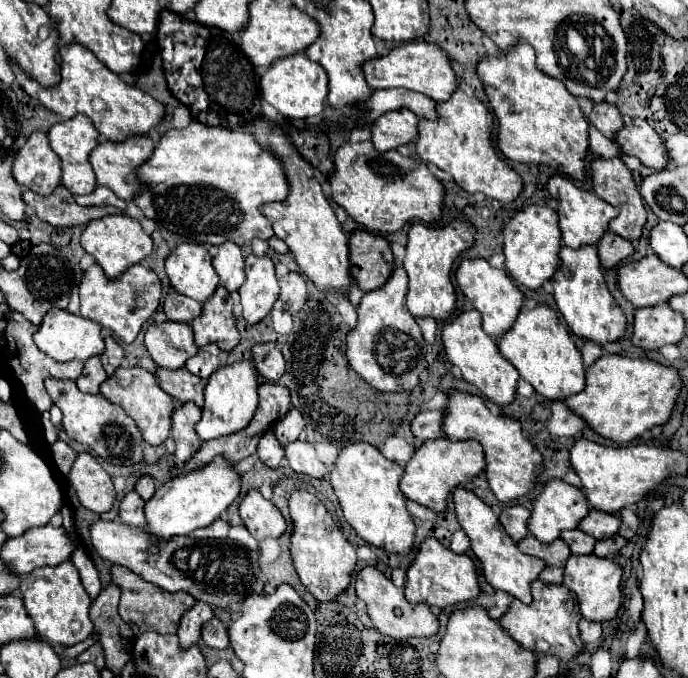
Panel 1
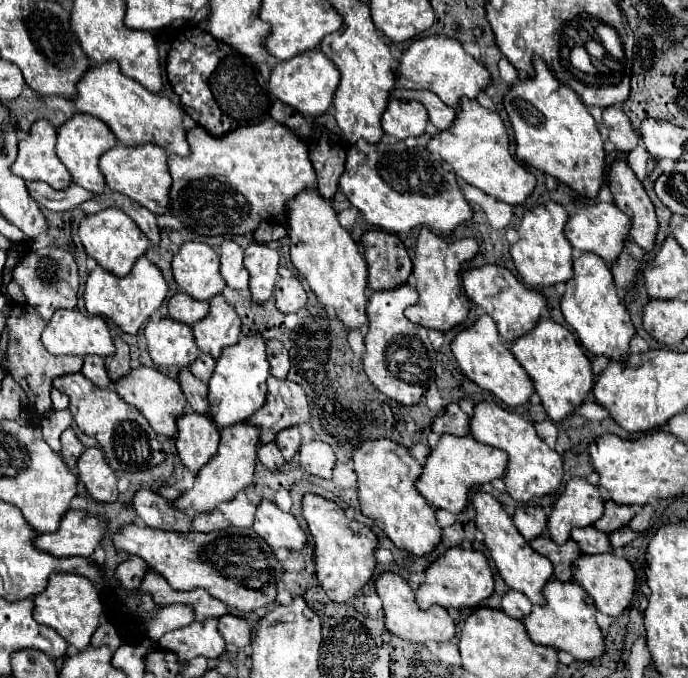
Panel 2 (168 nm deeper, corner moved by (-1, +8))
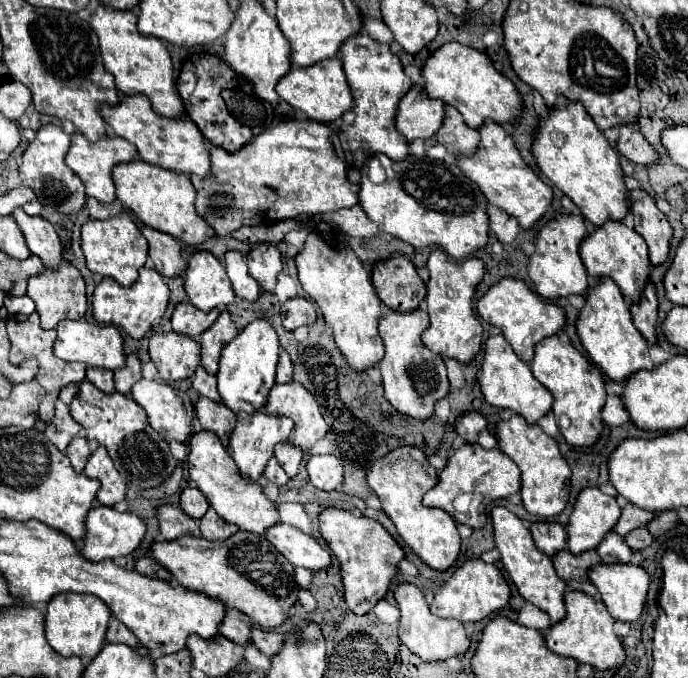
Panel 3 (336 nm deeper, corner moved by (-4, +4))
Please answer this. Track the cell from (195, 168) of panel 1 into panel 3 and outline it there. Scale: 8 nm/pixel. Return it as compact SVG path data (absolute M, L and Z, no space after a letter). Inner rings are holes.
M290 119L274 127L268 127L264 133L256 135L248 145L244 145L238 153L228 153L226 149L212 145L210 157L212 157L212 177L192 175L190 179L198 191L196 211L202 219L206 219L214 227L218 237L232 235L236 229L244 225L266 225L280 219L332 213L344 207L358 205L356 193L360 191L360 185L348 181L346 157L338 135L328 125L312 119Z

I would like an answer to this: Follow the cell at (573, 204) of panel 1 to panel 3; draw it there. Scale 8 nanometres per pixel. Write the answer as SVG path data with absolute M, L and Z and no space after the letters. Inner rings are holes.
M608 221L604 227L598 227L594 233L590 233L582 245L580 245L580 257L584 261L584 267L588 269L588 275L594 279L610 277L622 291L622 295L638 303L640 295L648 283L650 275L650 259L648 259L648 247L644 239L624 223Z

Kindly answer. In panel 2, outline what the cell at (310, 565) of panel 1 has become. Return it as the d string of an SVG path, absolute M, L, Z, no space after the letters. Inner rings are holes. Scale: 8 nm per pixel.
M315 493L303 495L303 517L307 521L309 533L315 541L315 575L321 583L323 591L331 597L331 601L351 601L355 591L361 589L373 575L375 557L373 551L377 547L377 537L371 533L369 527L349 521L343 509Z

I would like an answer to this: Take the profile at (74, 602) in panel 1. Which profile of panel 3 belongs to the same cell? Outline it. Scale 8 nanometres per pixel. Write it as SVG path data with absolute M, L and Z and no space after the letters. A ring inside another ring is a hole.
M60 593L46 607L46 639L56 653L64 657L74 655L84 661L90 661L100 653L102 645L106 643L108 619L110 609L104 605L104 601L90 595Z

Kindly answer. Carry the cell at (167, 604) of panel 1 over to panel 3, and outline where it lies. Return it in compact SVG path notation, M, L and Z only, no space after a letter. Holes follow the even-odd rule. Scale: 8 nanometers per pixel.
M226 609L226 617L224 617L222 625L220 625L220 633L226 639L230 639L230 641L234 641L234 643L238 643L242 647L250 647L252 645L252 639L250 639L252 627L254 625L252 625L248 615L240 613L238 609Z

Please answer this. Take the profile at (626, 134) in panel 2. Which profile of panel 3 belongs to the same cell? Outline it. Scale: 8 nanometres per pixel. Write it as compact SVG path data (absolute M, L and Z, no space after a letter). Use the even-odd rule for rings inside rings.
M622 125L620 127L620 139L618 139L618 151L626 159L638 165L654 165L660 161L660 155L652 149L652 145L644 139L644 135L636 129L636 125Z

